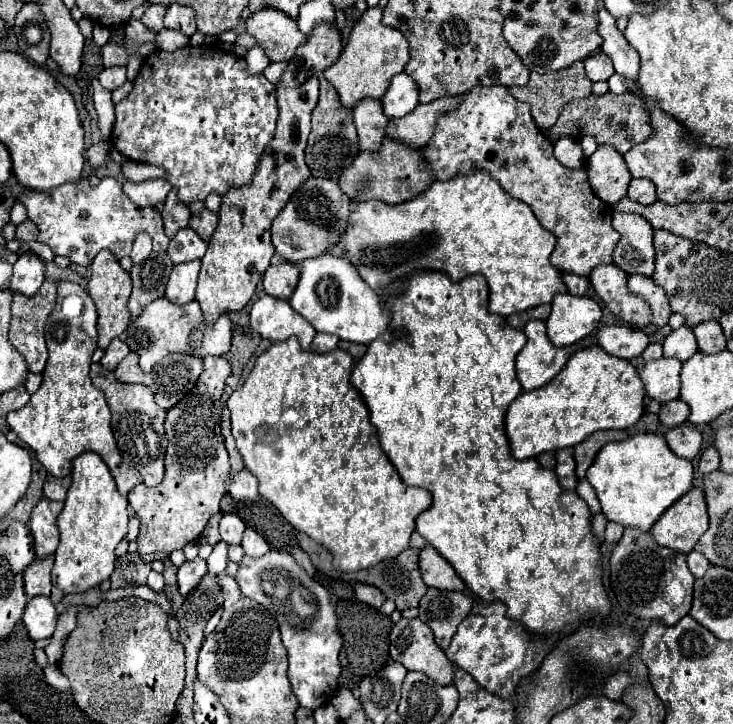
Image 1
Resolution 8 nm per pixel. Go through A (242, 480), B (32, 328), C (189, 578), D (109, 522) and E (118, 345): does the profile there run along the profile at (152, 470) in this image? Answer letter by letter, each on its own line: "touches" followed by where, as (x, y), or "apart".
A: apart
B: apart
C: apart
D: apart
E: touches (105, 368)

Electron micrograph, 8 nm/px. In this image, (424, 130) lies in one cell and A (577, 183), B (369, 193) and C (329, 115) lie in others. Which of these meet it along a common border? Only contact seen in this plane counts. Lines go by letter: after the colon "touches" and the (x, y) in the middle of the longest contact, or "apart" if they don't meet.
A: touches (436, 121)
B: touches (403, 143)
C: apart

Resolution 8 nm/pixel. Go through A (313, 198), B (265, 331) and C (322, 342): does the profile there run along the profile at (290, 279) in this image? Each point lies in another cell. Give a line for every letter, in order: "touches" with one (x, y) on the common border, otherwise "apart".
A: touches (291, 261)
B: touches (277, 297)
C: apart

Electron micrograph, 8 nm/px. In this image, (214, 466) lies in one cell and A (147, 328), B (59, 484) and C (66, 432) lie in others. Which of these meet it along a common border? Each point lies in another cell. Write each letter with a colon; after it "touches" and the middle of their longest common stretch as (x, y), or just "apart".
A: touches (213, 355)
B: apart
C: touches (132, 489)

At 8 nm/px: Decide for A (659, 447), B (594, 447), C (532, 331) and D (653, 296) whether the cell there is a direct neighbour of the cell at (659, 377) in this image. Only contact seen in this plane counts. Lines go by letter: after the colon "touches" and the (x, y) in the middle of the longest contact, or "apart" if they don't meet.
A: apart
B: apart
C: apart
D: apart

